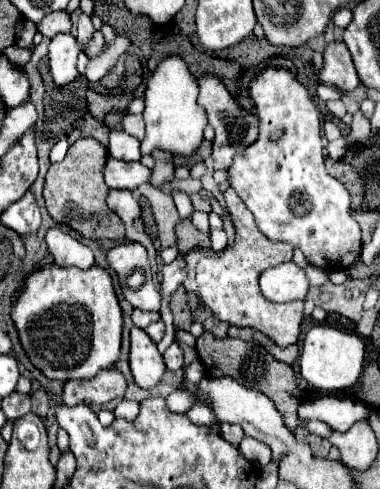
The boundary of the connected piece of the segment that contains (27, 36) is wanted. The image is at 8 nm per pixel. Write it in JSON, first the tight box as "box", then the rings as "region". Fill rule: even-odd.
{"box":[17,20,35,48],"region":[[[21,20],[17,24],[17,46],[21,48],[29,48],[35,36],[35,24],[29,20]]]}

